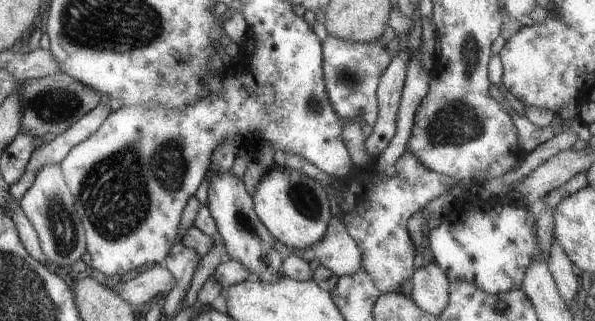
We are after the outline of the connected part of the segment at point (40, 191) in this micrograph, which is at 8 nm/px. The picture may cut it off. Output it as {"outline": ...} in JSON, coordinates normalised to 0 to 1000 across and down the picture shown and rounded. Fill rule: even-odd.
{"outline":[[[101,508],[74,511],[59,539],[52,579],[30,623],[50,701],[59,713],[67,776],[82,810],[87,835],[108,841],[116,854],[116,829],[145,782],[141,710],[126,660],[124,617],[111,576]]]}

